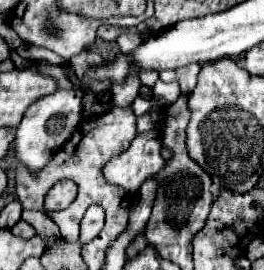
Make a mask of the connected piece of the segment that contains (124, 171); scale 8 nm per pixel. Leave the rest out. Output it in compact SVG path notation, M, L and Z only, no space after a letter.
M154 131L138 133L126 151L114 155L106 163L106 181L126 189L128 193L136 193L146 177L162 169L164 159L160 157L160 147L162 141Z

